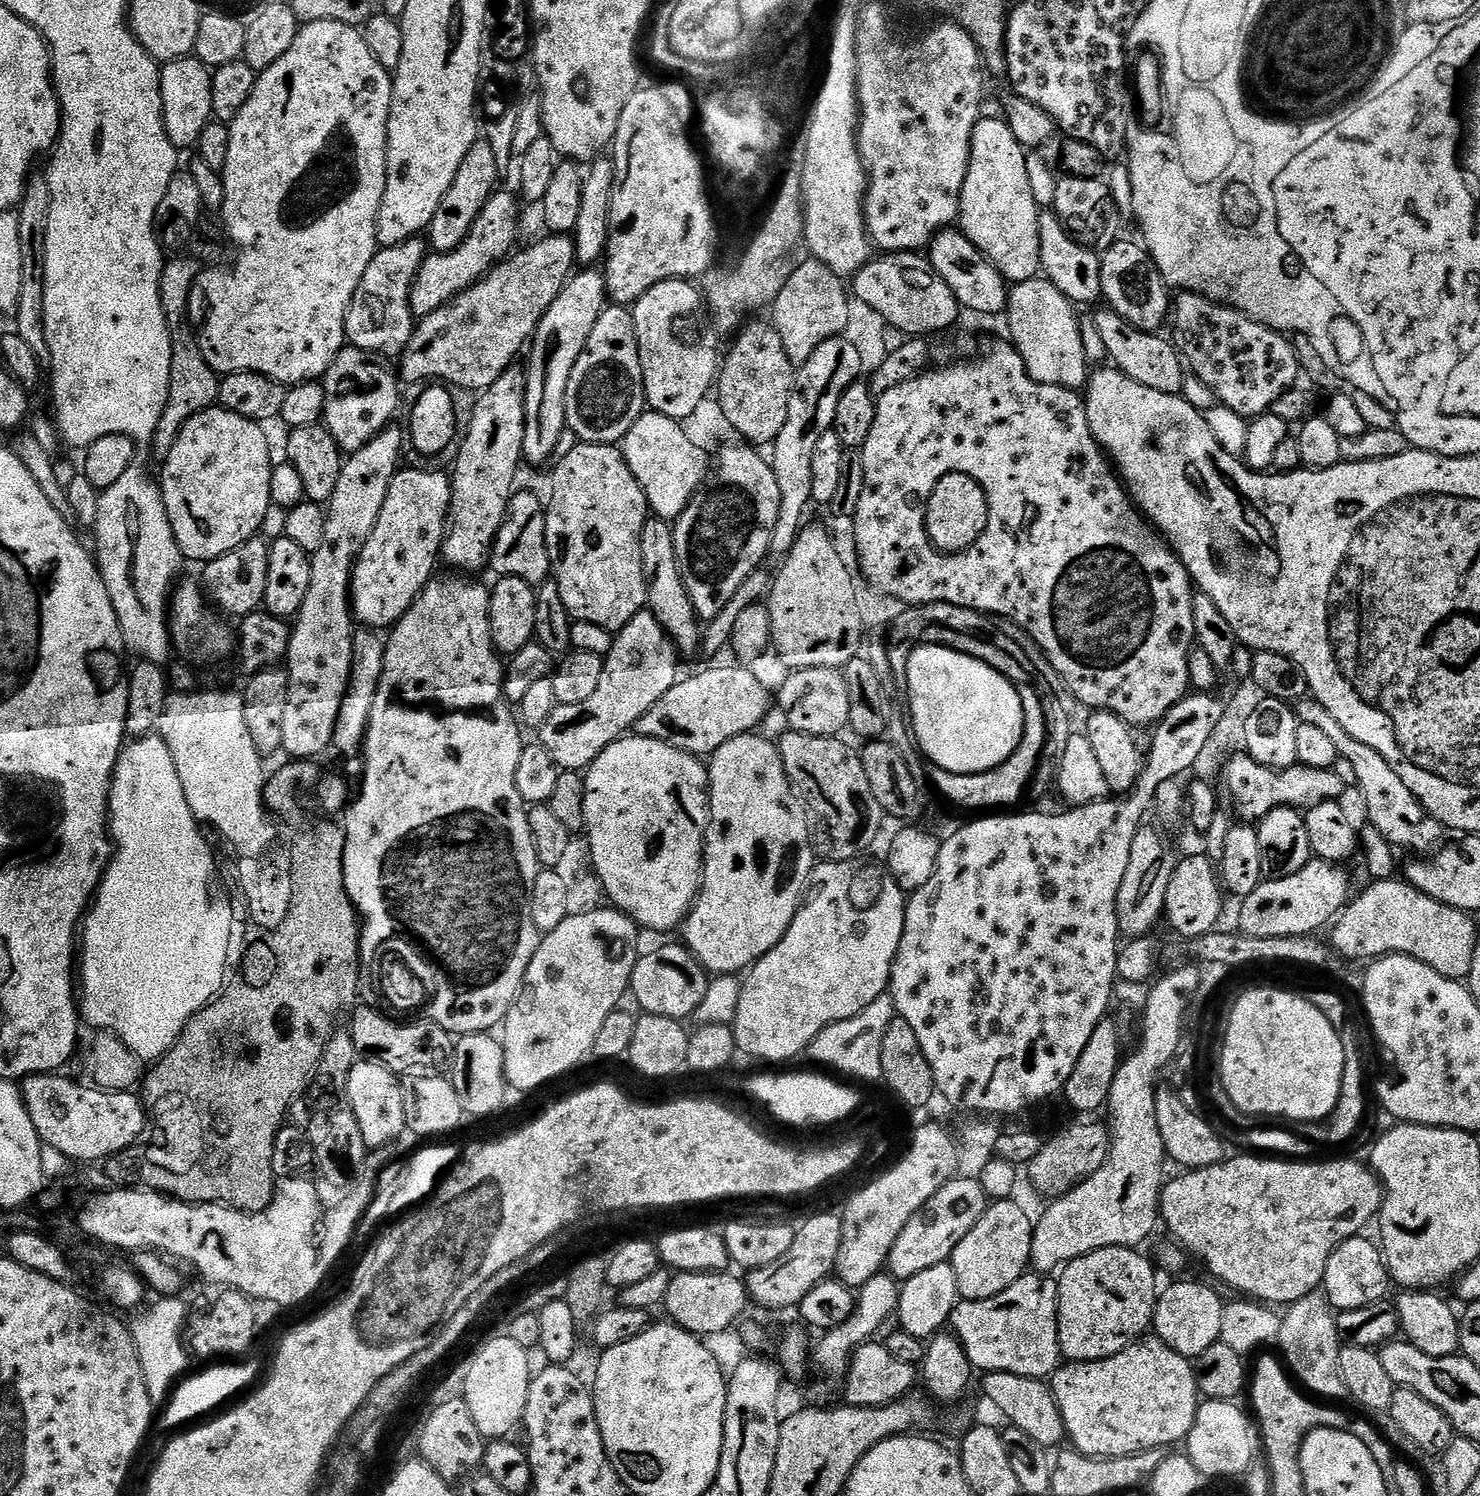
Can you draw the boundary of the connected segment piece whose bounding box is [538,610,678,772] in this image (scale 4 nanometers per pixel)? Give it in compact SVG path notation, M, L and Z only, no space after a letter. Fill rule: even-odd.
M649 610L634 614L626 626L615 633L612 649L604 657L602 682L586 702L578 706L557 704L550 718L539 728L539 743L550 750L557 766L565 772L580 772L589 768L614 741L635 729L637 722L674 686L678 651L673 639Z

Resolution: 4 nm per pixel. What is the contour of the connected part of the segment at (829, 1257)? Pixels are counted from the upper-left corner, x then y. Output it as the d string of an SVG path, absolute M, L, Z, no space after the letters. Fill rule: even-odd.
M820 1212L817 1216L810 1217L804 1225L799 1225L796 1228L796 1237L790 1245L790 1250L786 1250L786 1254L782 1254L782 1258L778 1258L778 1262L770 1262L770 1266L754 1268L747 1273L746 1283L751 1303L753 1305L761 1304L764 1308L795 1309L800 1305L802 1298L806 1298L806 1294L810 1294L810 1290L814 1290L814 1286L818 1286L835 1273L836 1263L838 1262L838 1250L842 1246L843 1225L843 1219L837 1213L835 1216L832 1212Z

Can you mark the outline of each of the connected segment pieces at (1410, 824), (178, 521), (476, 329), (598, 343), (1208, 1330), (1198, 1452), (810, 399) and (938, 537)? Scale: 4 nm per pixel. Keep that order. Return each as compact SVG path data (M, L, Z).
M1314 698L1295 701L1294 711L1300 723L1306 726L1318 726L1322 729L1334 741L1334 747L1337 748L1340 759L1354 765L1355 787L1360 788L1360 796L1364 799L1364 808L1368 811L1367 823L1373 824L1378 830L1378 834L1382 834L1382 838L1386 838L1386 842L1390 842L1392 847L1397 850L1405 848L1406 851L1412 852L1408 854L1432 854L1445 843L1446 829L1444 825L1439 824L1421 806L1418 798L1414 798L1414 794L1410 794L1410 790L1406 790L1402 778L1398 778L1398 774L1394 774L1394 770L1390 770L1386 758L1382 758L1382 754L1378 754L1378 750L1373 750L1371 746L1358 742L1358 738L1352 737L1338 722L1338 718L1334 718L1334 714L1330 714L1330 710L1326 710L1326 706L1322 706L1322 702L1318 702Z
M213 406L205 412L194 414L194 418L182 426L174 446L167 449L165 456L168 457L158 475L158 487L174 530L174 538L180 547L180 555L185 561L217 560L259 533L262 518L266 518L266 510L273 503L270 498L270 474L274 467L272 452L268 449L268 436L260 428L263 427L257 421Z
M548 234L545 237L545 240L499 261L478 283L472 284L449 304L443 304L438 311L423 317L415 325L410 342L398 360L398 376L405 385L443 382L453 389L483 390L498 382L505 370L517 363L516 355L525 351L532 335L536 333L538 322L544 317L546 310L550 310L554 298L558 298L577 267L576 242L571 235Z
M624 306L605 307L598 322L594 322L594 330L590 330L590 338L586 338L586 346L578 362L574 362L570 386L566 386L564 423L567 431L574 433L577 441L585 444L619 445L630 426L634 426L634 422L638 422L638 418L646 411L643 369L638 358L638 338L634 334L634 318L631 311Z
M1184 1280L1181 1284L1172 1284L1165 1292L1163 1289L1159 1293L1156 1311L1152 1313L1151 1327L1155 1339L1174 1350L1177 1356L1195 1358L1206 1354L1210 1346L1220 1343L1224 1306L1225 1301L1218 1298L1211 1283L1195 1284L1192 1280Z
M1204 1400L1194 1413L1192 1429L1186 1437L1187 1456L1198 1466L1201 1477L1244 1474L1258 1452L1258 1436L1249 1413L1230 1400Z
M844 338L827 340L810 354L805 364L799 365L796 381L792 383L790 406L786 410L786 426L771 445L770 463L774 478L778 478L778 522L772 531L771 555L783 558L800 537L800 529L805 523L804 511L812 504L811 484L814 482L814 469L810 461L814 458L822 434L832 431L834 414L838 410L838 398L851 384L857 383L863 373L862 361L857 350Z
M950 474L938 482L930 496L924 528L927 530L928 540L937 551L945 555L956 555L964 552L978 540L985 532L987 522L989 502L981 484L975 482L969 475Z

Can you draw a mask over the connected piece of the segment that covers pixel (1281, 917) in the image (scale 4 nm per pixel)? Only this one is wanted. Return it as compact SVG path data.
M1314 858L1289 878L1264 880L1253 893L1241 899L1239 931L1258 938L1308 936L1325 928L1351 899L1350 876L1343 865Z

